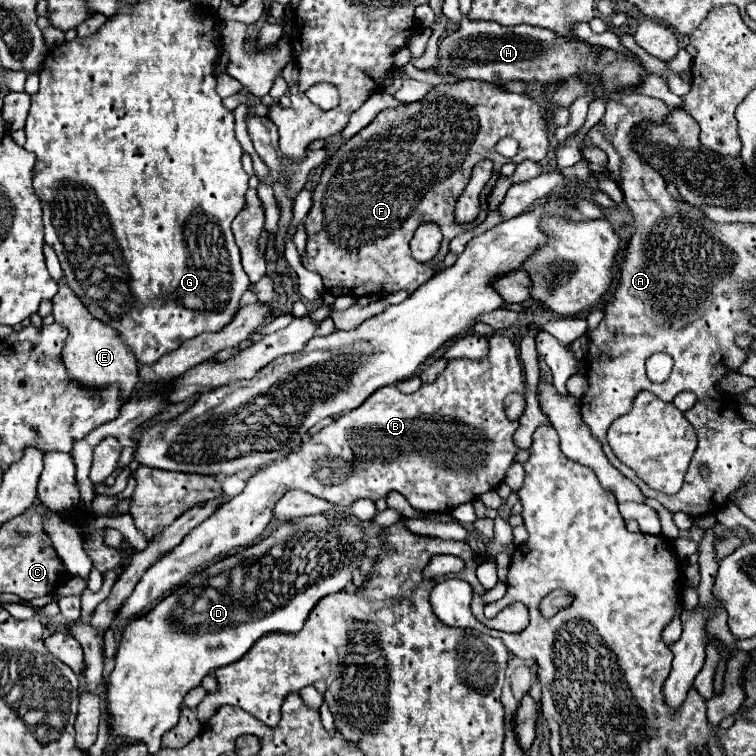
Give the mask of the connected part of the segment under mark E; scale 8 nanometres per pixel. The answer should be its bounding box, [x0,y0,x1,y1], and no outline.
[52,280,138,394]

